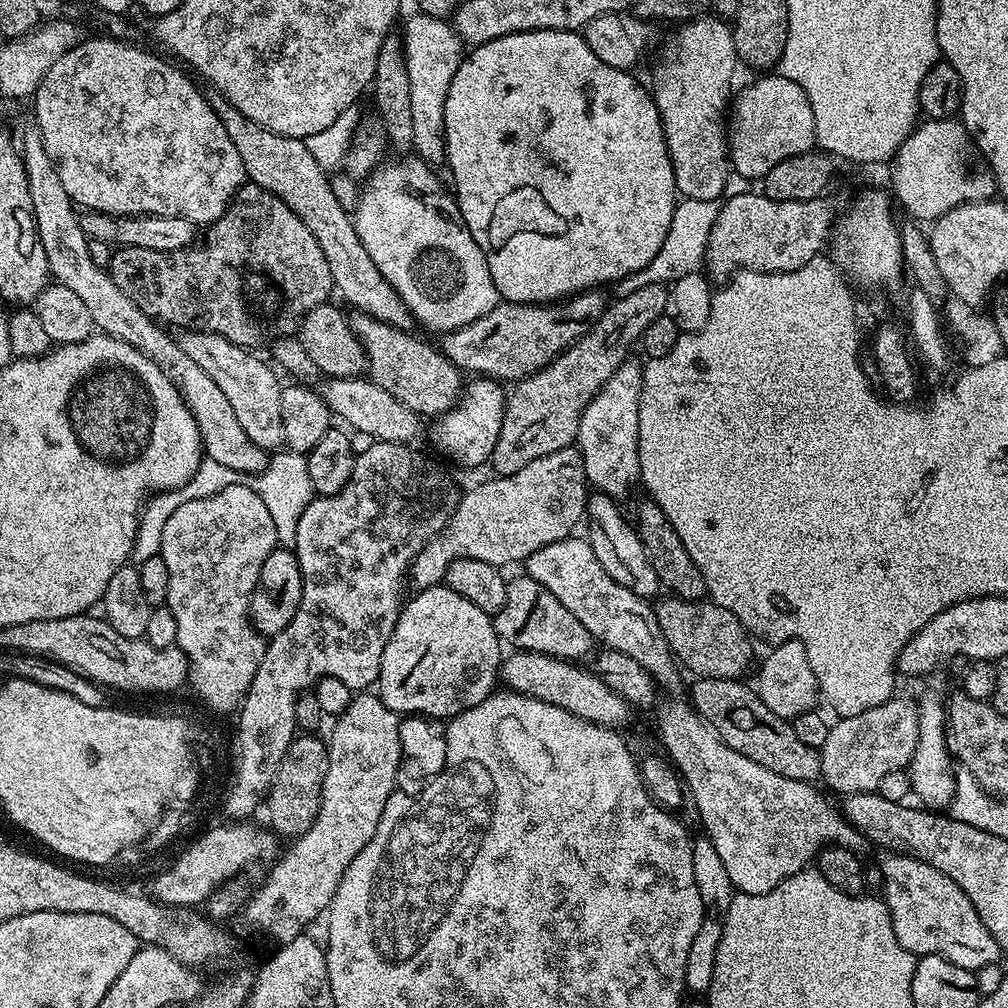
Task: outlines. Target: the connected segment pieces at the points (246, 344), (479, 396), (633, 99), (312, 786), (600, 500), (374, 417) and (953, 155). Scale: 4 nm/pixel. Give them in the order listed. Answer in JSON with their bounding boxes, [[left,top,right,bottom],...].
[[110,182,334,349],[431,378,506,468],[444,30,678,304],[266,734,328,838],[586,491,661,597],[318,376,421,445],[890,122,977,222]]

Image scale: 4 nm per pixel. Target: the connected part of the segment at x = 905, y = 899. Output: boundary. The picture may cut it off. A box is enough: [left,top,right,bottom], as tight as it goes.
[880,854,1001,970]

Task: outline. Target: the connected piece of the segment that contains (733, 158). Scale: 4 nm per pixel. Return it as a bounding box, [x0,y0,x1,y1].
[726,72,816,182]

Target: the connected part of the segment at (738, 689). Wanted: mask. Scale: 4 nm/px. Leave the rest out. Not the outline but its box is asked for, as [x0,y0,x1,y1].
[691,678,821,784]

